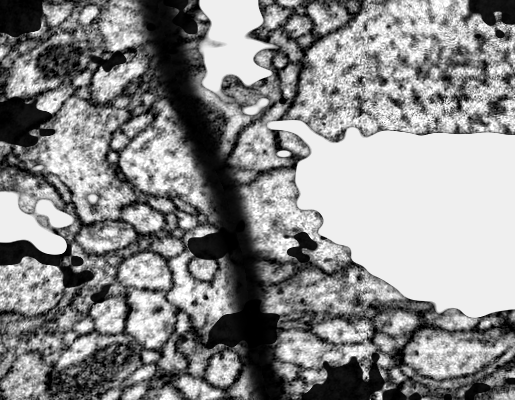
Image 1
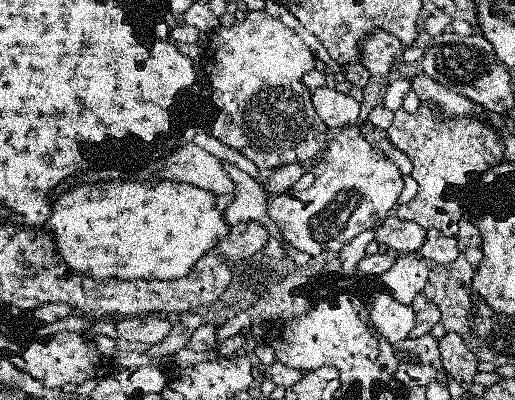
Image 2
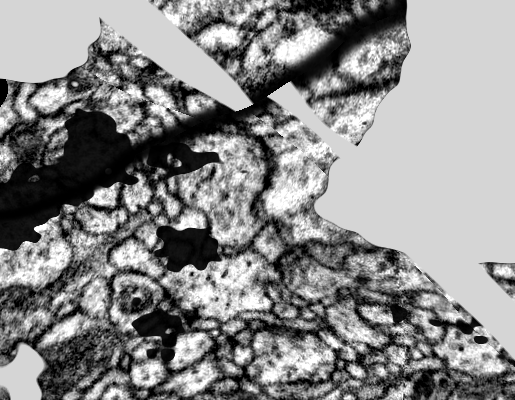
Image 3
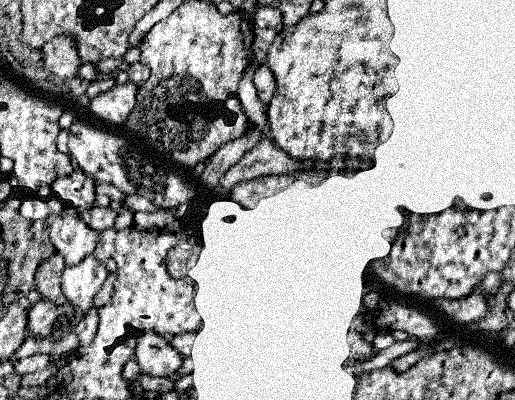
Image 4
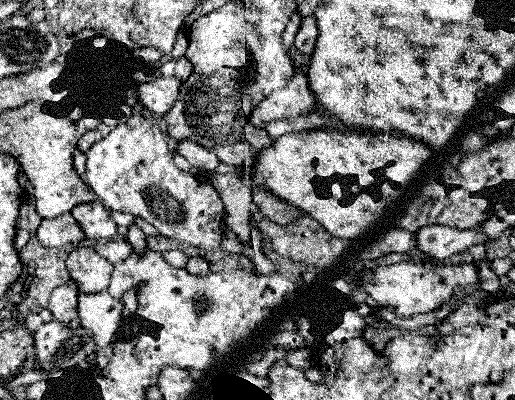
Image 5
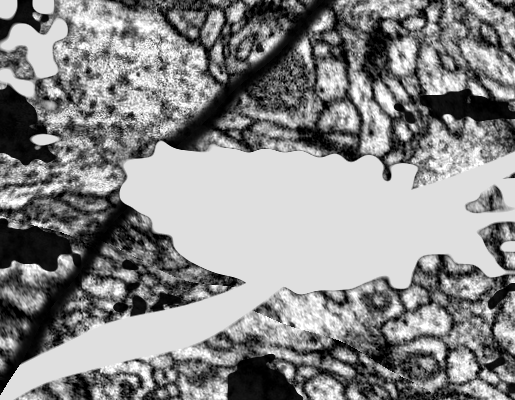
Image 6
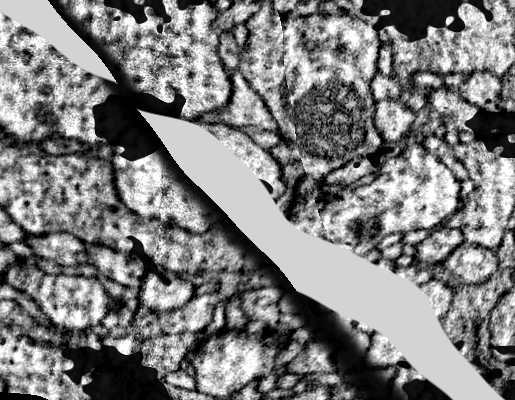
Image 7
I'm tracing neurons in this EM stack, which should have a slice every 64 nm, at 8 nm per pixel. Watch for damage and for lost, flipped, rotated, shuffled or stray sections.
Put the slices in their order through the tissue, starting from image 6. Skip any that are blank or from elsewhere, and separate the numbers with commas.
6, 3, 1, 7, 5, 4, 2

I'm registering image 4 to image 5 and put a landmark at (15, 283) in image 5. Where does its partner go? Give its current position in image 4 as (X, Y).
(1, 265)

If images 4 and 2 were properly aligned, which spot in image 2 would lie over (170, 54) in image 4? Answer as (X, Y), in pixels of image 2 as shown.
(283, 66)

